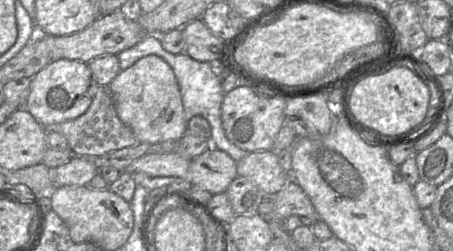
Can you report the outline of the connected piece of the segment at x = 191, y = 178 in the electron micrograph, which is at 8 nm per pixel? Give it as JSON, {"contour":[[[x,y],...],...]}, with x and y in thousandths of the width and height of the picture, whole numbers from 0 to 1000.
{"contour":[[[468,586],[419,641],[413,721],[475,777],[497,765],[523,701],[521,641]]]}

